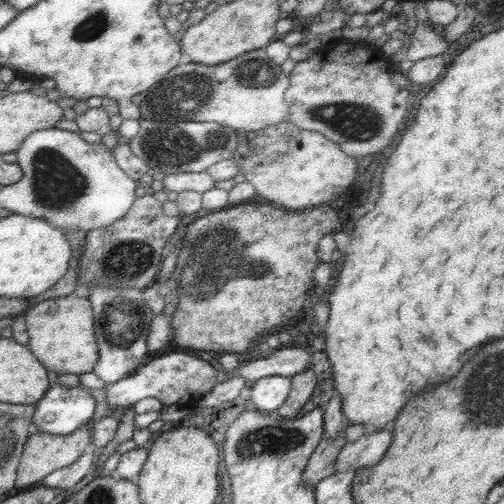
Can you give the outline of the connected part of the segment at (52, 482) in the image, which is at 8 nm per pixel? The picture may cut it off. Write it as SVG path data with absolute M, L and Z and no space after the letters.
M89 448L75 462L69 464L69 466L53 470L53 472L46 474L40 480L40 484L41 486L47 486L47 488L61 488L66 490L69 488L70 490L83 476L90 472L93 460L95 458L93 458L91 449Z

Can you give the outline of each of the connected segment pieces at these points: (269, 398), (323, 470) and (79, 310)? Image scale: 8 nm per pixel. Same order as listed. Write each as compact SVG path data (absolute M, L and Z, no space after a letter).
M266 376L260 378L250 387L250 397L253 400L253 406L259 410L273 410L275 412L281 403L287 398L291 390L291 377L286 376Z
M344 428L333 440L322 438L319 441L308 458L305 470L301 473L302 484L314 488L322 478L327 478L335 473L335 459L345 444L343 432Z
M73 292L59 298L45 299L25 311L23 319L28 337L28 349L47 369L57 374L79 375L92 372L98 361L98 346L93 331L93 316L89 300Z

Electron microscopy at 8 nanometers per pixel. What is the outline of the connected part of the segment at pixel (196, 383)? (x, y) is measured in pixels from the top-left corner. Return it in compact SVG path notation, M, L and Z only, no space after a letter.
M181 352L160 355L136 368L125 378L107 384L103 389L107 407L111 407L111 410L116 412L116 409L122 406L131 408L132 404L147 397L157 398L163 407L172 404L187 406L188 402L193 405L194 401L198 401L203 393L210 391L219 382L213 365L215 365L214 360L209 362L207 358L189 356L189 354L181 354Z

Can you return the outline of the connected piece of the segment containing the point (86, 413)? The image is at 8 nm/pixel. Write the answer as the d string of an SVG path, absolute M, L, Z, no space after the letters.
M49 387L36 402L32 414L32 431L49 435L66 435L81 425L92 422L95 399L87 388Z

